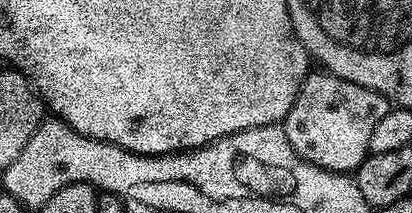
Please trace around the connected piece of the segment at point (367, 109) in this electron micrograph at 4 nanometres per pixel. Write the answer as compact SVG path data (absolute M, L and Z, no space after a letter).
M326 70L315 71L303 79L289 114L281 122L285 138L289 138L289 146L306 164L330 172L354 173L371 152L369 134L385 118L389 101L380 92L357 86L357 82L345 82L345 78L337 78Z

